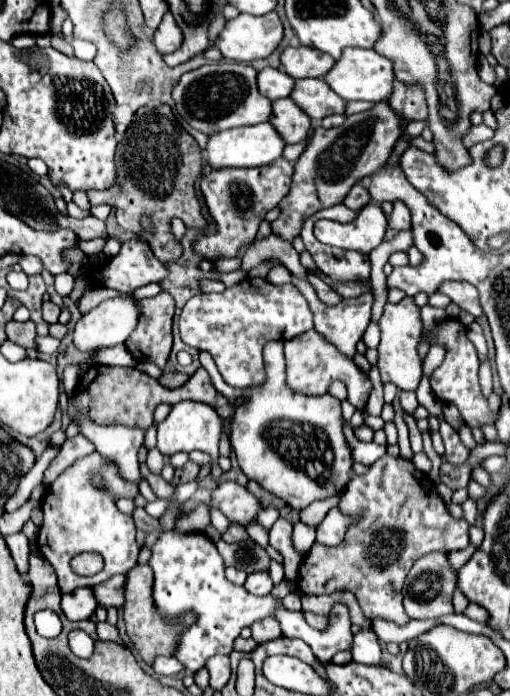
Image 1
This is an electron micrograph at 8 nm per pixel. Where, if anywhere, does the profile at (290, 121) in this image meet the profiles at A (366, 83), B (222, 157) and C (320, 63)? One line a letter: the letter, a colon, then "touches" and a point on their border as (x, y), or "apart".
A: apart
B: touches (278, 132)
C: apart

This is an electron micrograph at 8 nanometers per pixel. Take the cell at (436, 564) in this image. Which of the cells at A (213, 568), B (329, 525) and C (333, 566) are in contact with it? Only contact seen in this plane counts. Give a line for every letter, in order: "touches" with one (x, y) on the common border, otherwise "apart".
A: apart
B: apart
C: touches (407, 574)

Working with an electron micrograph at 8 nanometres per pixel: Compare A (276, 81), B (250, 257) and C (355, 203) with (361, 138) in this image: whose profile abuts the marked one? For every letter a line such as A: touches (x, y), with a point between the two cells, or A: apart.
A: apart
B: touches (280, 236)
C: touches (349, 189)

